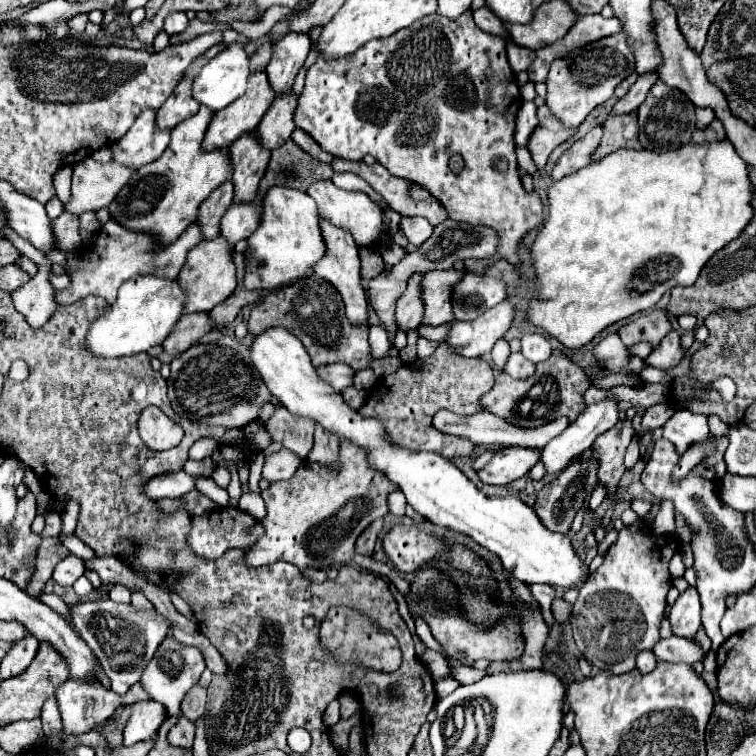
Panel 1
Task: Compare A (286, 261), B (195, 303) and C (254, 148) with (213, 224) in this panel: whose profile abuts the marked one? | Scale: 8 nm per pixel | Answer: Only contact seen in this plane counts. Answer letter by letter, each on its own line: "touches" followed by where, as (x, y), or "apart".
A: apart
B: touches (211, 239)
C: touches (233, 189)

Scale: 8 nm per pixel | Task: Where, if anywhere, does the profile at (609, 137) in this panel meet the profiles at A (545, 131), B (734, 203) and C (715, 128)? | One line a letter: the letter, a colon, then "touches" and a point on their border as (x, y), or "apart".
A: apart
B: touches (616, 150)
C: apart

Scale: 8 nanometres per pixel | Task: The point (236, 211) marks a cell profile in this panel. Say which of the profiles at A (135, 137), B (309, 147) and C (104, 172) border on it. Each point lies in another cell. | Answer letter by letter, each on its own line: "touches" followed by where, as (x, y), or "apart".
A: apart
B: apart
C: apart

